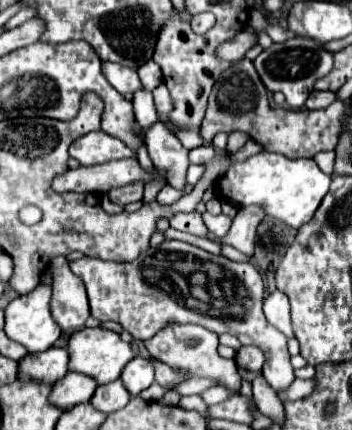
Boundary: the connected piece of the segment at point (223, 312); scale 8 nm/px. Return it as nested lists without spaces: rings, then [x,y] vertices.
[[[164,240],[132,262],[84,256],[70,262],[70,270],[84,280],[92,316],[100,322],[114,320],[136,340],[148,340],[170,324],[200,324],[216,334],[228,332],[242,344],[264,350],[266,366],[262,374],[276,392],[294,382],[286,336],[264,318],[264,282],[252,262],[232,262],[180,240]]]

